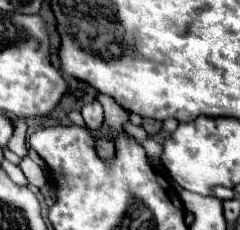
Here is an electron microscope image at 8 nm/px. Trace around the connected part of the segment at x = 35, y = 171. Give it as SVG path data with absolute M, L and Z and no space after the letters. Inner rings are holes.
M23 158L23 160L19 162L19 168L23 170L23 174L25 174L25 178L29 180L31 186L43 188L43 186L47 184L47 176L41 174L41 166L35 164L31 158Z

